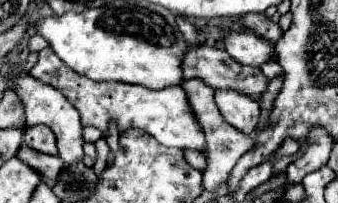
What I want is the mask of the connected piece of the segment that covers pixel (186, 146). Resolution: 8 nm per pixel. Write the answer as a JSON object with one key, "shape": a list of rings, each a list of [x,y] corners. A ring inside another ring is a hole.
{"shape":[[[44,48],[38,54],[38,64],[32,68],[32,76],[52,88],[58,88],[70,104],[80,112],[84,126],[96,126],[102,132],[108,130],[108,122],[116,120],[120,132],[128,128],[140,128],[152,134],[160,144],[180,148],[180,150],[196,150],[200,154],[206,152],[204,130],[200,128],[196,114],[188,102],[188,96],[182,88],[166,88],[162,92],[152,92],[150,88],[124,84],[124,82],[96,82],[80,76],[72,68],[68,68],[52,48]]]}

